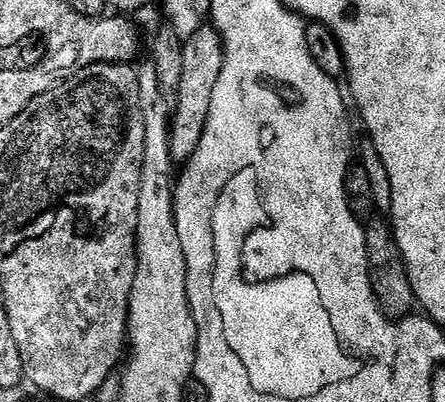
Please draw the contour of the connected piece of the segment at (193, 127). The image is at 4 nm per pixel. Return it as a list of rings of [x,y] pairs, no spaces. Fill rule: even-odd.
[[[206,24],[195,29],[190,39],[182,42],[183,79],[180,81],[176,111],[172,116],[170,127],[170,147],[175,163],[185,163],[192,155],[210,118],[210,108],[214,102],[214,89],[218,87],[221,69],[226,63],[226,50],[222,37],[213,25]]]

